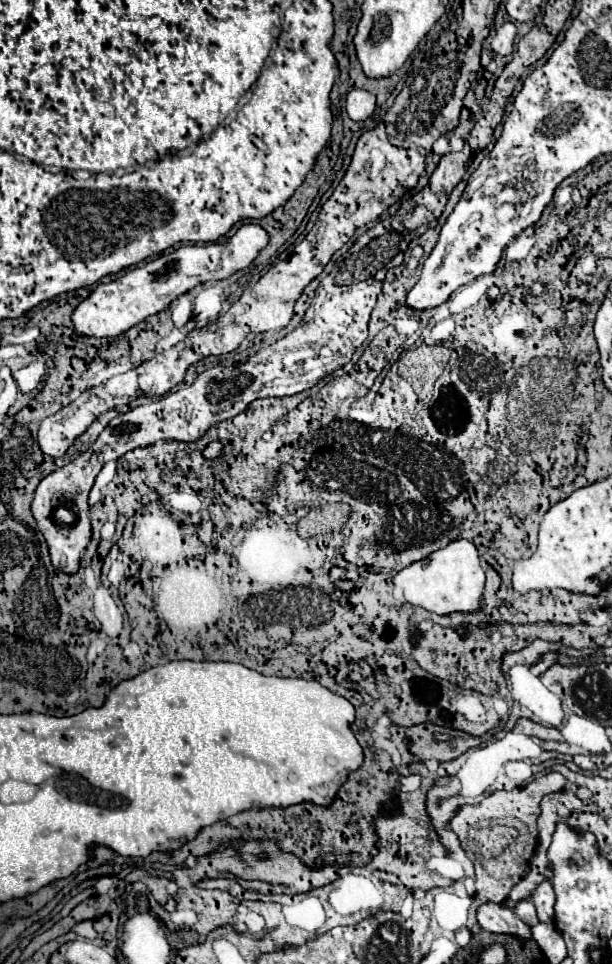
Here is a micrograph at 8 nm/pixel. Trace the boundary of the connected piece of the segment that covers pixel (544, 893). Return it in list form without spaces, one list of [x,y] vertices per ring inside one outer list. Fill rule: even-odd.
[[[543,880],[531,894],[531,900],[537,908],[539,920],[551,924],[553,922],[553,904],[555,904],[555,894],[553,894],[553,886],[549,880]]]

